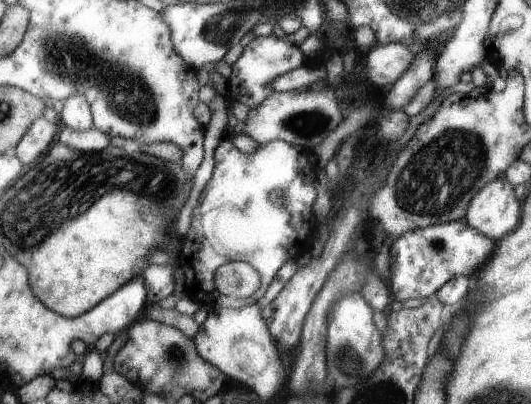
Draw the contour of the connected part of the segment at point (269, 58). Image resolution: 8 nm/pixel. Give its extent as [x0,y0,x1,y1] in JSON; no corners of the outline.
[226,35,306,108]

